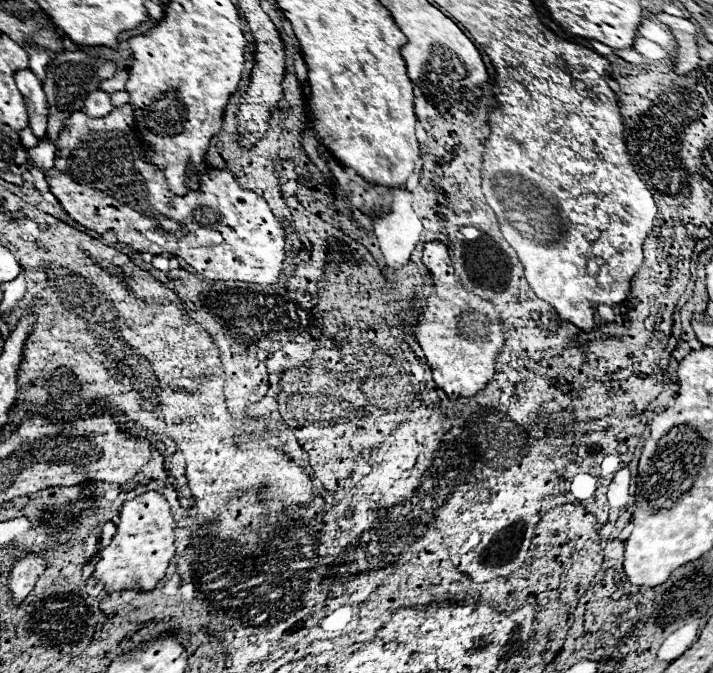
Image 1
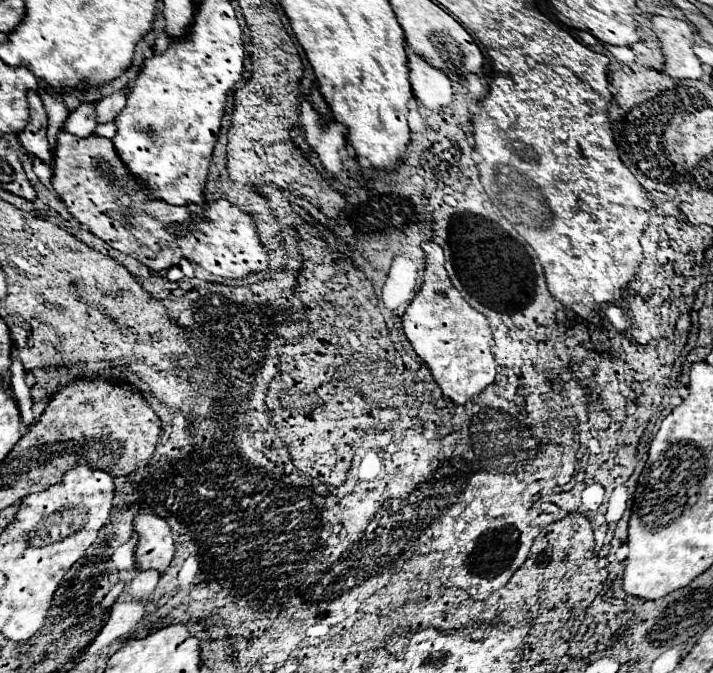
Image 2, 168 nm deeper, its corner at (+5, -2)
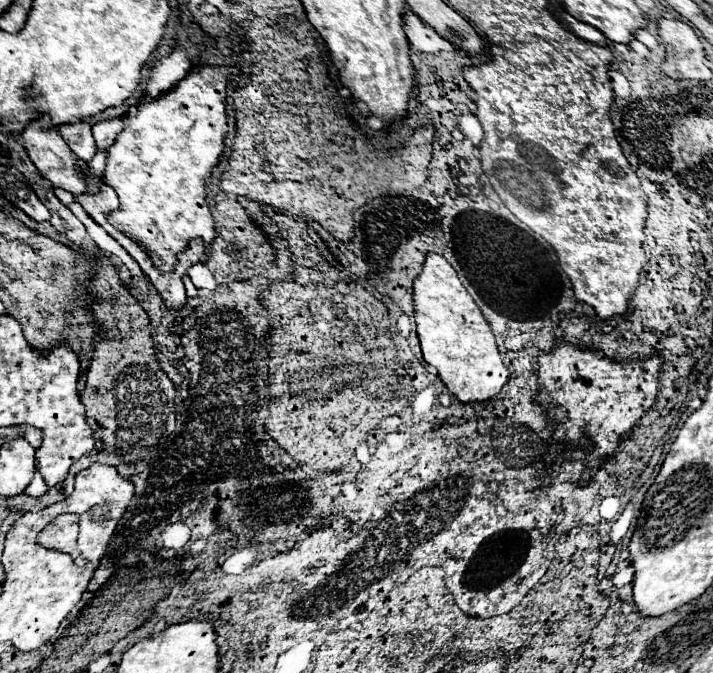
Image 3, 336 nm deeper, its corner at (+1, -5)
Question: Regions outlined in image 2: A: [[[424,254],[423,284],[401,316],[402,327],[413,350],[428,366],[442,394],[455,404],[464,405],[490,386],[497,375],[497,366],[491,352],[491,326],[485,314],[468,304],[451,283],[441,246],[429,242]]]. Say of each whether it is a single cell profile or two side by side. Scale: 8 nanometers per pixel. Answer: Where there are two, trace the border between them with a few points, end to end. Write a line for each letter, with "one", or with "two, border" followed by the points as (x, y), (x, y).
A: one

